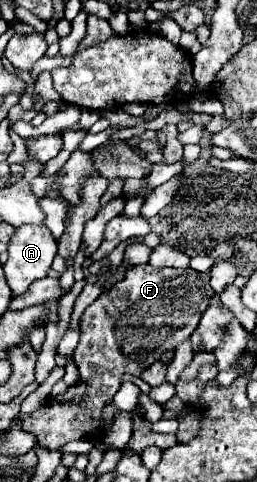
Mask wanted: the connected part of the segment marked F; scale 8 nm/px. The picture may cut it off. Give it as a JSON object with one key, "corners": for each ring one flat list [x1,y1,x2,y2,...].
{"corners":[[150,263,134,265,130,273,126,273,126,281,114,285,110,293,102,293,80,317,80,343,74,351,74,361,80,365,80,383,66,389,64,395,58,395,58,401,48,401,48,407,40,413,22,419,22,429,34,431,32,427,52,427,52,443,54,451,74,439,90,439,96,435,96,427,104,427,102,409,112,401,114,393,120,389,120,377,124,373,140,375,140,371,162,357,164,351,178,347,184,339,192,335,202,313,208,309,214,291,210,287,210,277,206,273,198,273,194,269,158,269]]}

